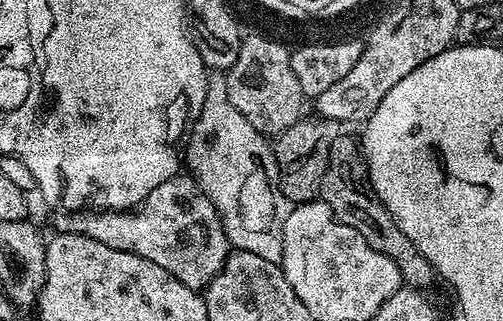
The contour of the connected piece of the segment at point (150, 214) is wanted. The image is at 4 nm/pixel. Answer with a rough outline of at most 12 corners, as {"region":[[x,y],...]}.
{"region":[[173,175],[132,211],[57,213],[200,292],[231,250],[215,205]]}

